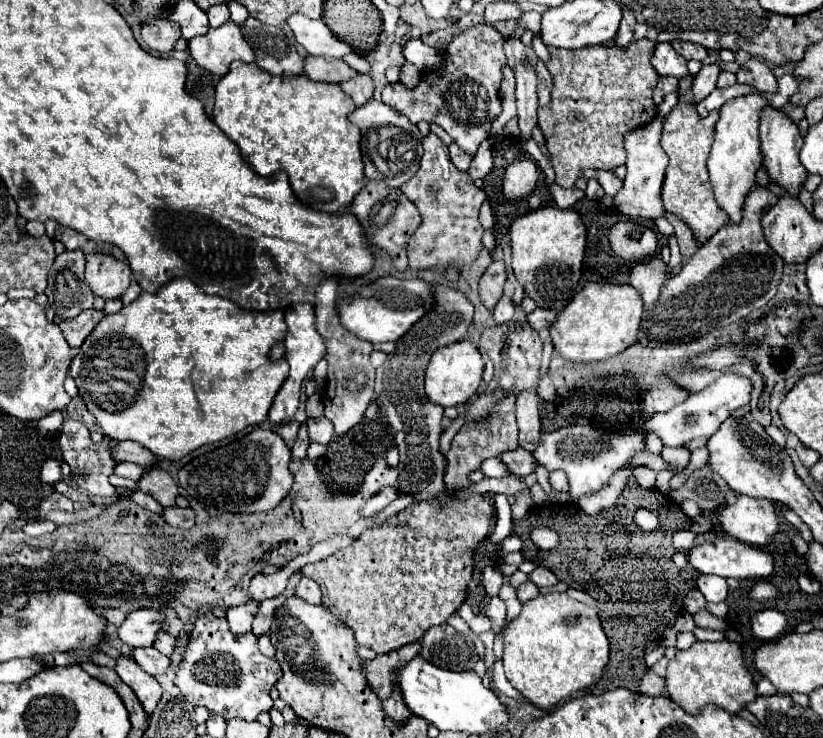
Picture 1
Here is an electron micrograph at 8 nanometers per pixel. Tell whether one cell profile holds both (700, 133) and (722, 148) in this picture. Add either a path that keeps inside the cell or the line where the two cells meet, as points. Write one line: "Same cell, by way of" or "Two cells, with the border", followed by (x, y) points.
Two cells, with the border (720, 109), (720, 116), (714, 131), (714, 142), (711, 146), (706, 165), (709, 182), (713, 187), (716, 201), (729, 215), (729, 224)

